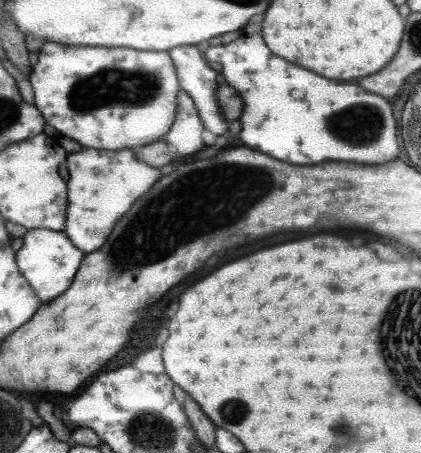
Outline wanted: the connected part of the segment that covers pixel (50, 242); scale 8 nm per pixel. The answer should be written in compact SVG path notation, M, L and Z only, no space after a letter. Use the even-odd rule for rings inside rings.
M28 229L22 242L18 251L19 269L24 278L31 283L40 302L49 304L50 300L67 293L75 280L76 273L79 272L80 265L83 264L85 252L80 250L63 231Z

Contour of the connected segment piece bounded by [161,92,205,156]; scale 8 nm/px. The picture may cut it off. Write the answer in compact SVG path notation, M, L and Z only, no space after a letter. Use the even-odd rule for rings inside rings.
M180 92L176 124L172 125L168 134L161 140L166 144L172 144L180 156L190 156L204 148L205 144L202 141L204 129L204 122L200 118L200 112L196 110L195 100L186 92Z

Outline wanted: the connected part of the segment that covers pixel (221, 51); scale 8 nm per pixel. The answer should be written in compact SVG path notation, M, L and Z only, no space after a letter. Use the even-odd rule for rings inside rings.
M250 24L244 34L234 41L231 41L227 45L210 46L205 50L205 58L212 65L222 66L222 74L228 82L230 87L236 89L238 94L244 101L244 110L239 118L242 123L240 131L240 138L246 146L252 146L252 150L260 150L262 154L272 154L272 158L284 158L284 162L290 162L290 164L300 164L300 166L306 166L306 164L318 164L318 162L328 162L328 160L338 160L338 162L356 162L356 164L386 164L390 160L396 160L398 158L398 138L396 138L396 132L398 132L397 120L394 120L392 116L392 108L388 104L386 98L382 96L376 96L376 94L356 86L356 84L336 84L328 78L322 78L306 68L298 68L296 64L290 64L288 60L284 58L278 58L274 56L268 46L264 44L264 38L262 38L262 28L260 24Z

